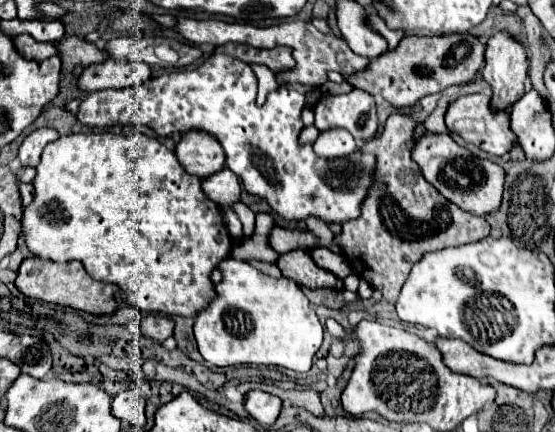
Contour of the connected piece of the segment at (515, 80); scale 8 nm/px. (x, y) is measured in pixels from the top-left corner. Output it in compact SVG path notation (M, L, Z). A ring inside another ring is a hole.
M498 31L488 39L488 47L486 47L486 67L482 69L482 77L484 81L490 85L492 89L492 101L490 107L494 111L504 111L508 113L508 109L514 105L514 101L518 101L524 93L524 83L526 83L526 73L528 73L528 59L526 59L526 51L524 47L514 41L510 37L510 33L506 31Z

